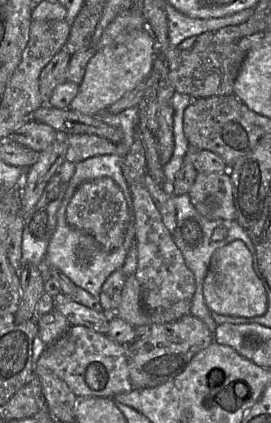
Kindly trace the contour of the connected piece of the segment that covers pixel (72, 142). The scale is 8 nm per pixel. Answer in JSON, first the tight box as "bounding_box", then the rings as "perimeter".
{"bounding_box":[67,134,118,163],"perimeter":[[[72,134],[67,136],[67,160],[73,163],[95,155],[118,154],[117,144],[94,134]]]}

